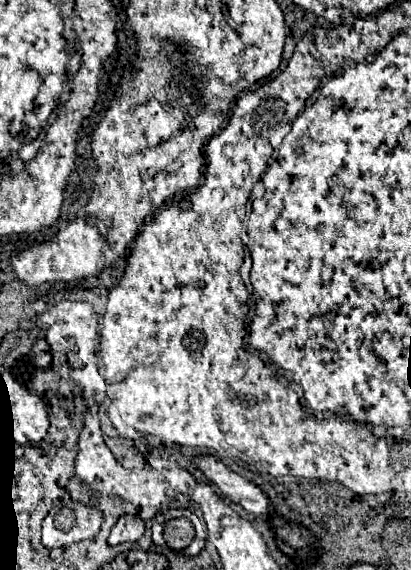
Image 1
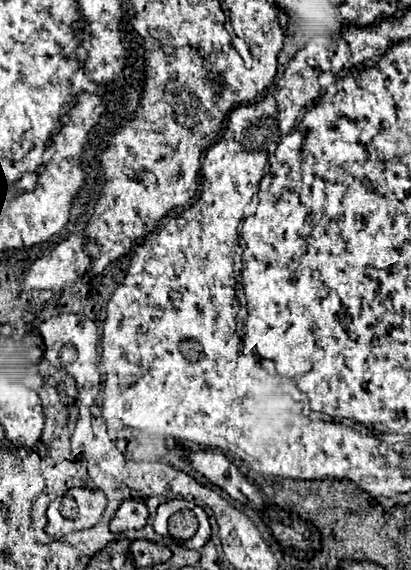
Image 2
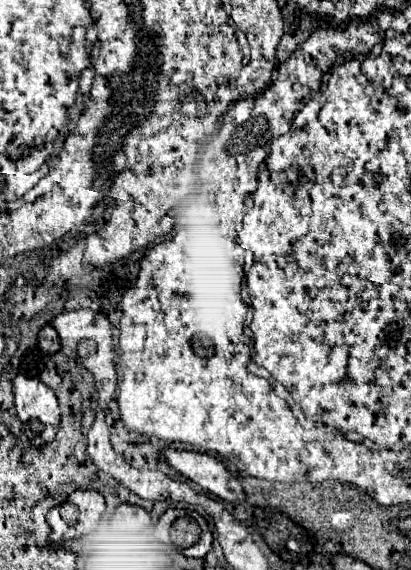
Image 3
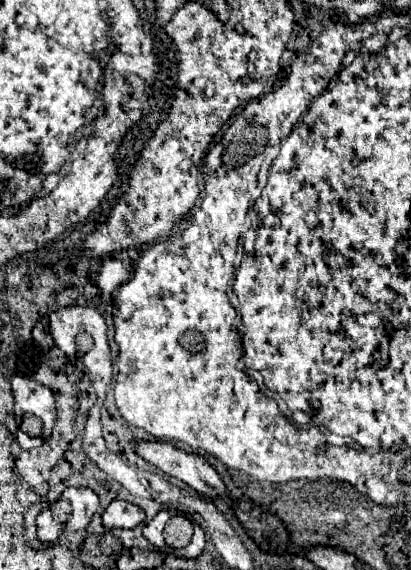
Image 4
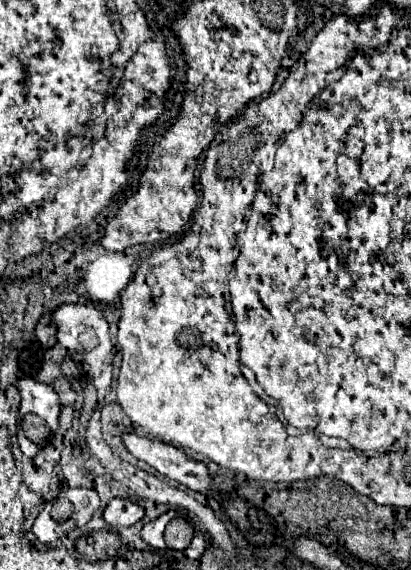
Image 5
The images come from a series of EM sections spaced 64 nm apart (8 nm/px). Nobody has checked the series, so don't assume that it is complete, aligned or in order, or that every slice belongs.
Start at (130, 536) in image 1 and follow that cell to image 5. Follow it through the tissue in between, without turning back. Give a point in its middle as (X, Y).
(120, 512)

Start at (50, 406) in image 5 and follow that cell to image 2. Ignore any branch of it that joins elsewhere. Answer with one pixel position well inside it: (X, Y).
(20, 409)

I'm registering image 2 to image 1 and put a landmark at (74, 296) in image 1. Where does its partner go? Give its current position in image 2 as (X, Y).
(72, 306)

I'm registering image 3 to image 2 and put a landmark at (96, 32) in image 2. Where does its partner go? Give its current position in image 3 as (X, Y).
(95, 26)

